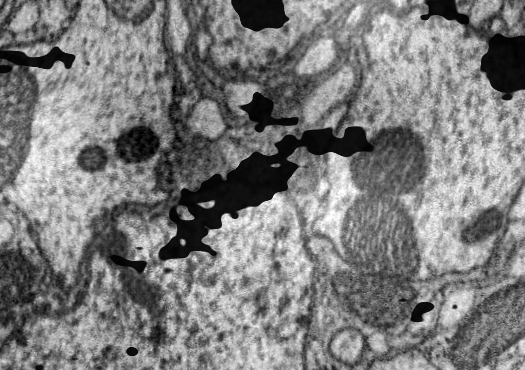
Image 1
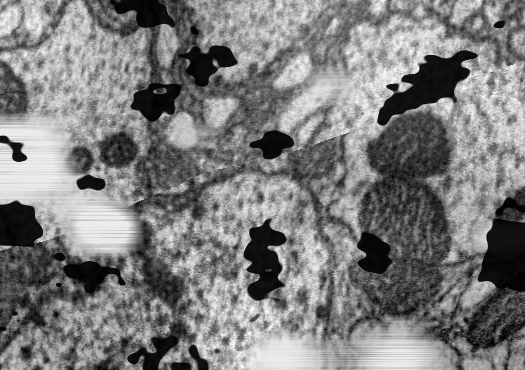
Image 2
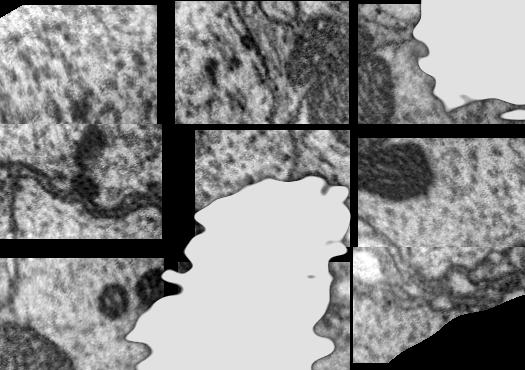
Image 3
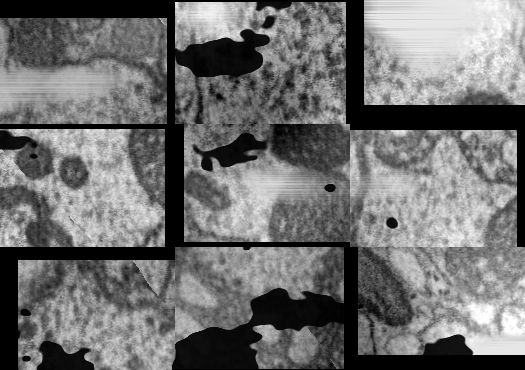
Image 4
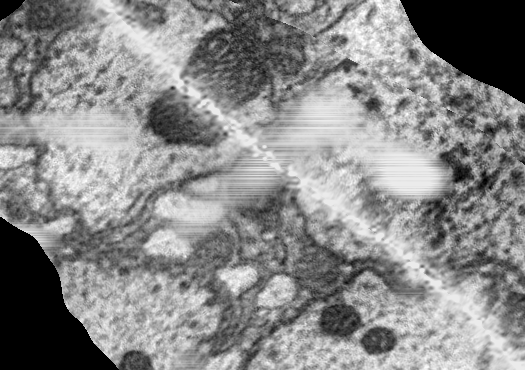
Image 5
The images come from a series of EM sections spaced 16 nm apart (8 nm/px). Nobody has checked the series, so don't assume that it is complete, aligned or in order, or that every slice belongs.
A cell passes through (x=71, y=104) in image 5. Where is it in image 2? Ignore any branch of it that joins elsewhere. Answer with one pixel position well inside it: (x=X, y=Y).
(x=449, y=157)

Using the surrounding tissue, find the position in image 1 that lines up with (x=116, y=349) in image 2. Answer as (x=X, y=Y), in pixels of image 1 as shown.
(x=97, y=361)

